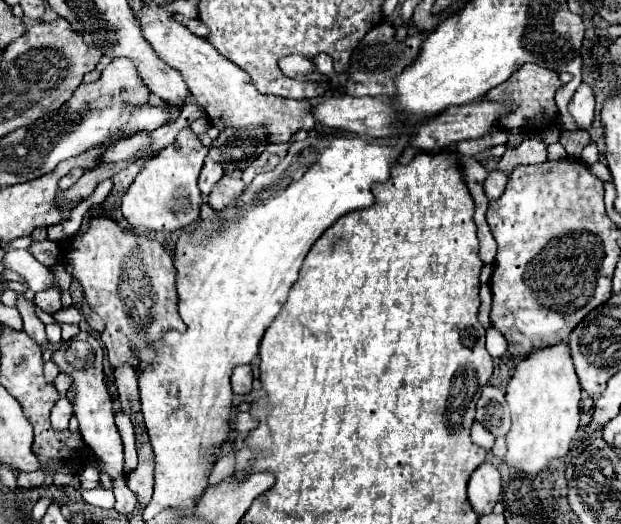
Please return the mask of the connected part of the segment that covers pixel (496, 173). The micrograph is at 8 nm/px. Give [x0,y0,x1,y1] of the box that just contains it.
[484,169,510,201]

